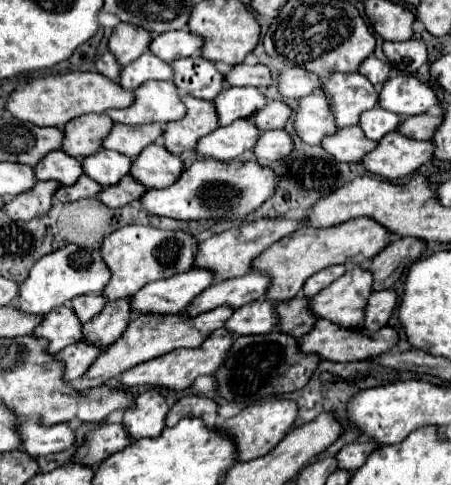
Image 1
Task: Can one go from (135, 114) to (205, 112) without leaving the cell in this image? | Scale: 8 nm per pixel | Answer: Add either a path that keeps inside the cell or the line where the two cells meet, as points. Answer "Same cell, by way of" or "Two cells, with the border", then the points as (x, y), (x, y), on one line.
Two cells, with the border (162, 124), (171, 121), (178, 121), (186, 115), (186, 107), (185, 105), (183, 105), (182, 100), (180, 100), (180, 96)

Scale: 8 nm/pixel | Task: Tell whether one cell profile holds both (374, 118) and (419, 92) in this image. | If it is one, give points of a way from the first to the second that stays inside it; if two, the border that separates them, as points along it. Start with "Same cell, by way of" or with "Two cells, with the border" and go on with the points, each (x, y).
Two cells, with the border (377, 106), (382, 107), (387, 111), (395, 112), (397, 115), (402, 116), (402, 118)

